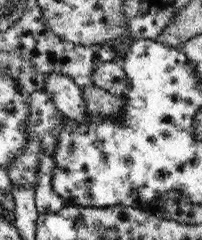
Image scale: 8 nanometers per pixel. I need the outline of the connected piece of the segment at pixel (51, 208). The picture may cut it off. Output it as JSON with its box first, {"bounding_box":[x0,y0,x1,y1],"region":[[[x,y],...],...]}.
{"bounding_box":[35,154,69,214],"region":[[[41,154],[41,170],[39,170],[39,186],[35,193],[35,203],[40,214],[55,214],[61,208],[65,208],[69,202],[65,201],[55,189],[53,189],[53,172],[57,161],[46,154]]]}

